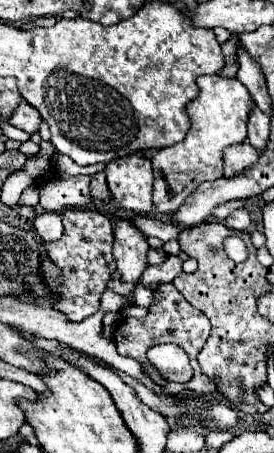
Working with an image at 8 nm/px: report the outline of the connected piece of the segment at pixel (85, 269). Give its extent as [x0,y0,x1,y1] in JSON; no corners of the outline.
[43,208,117,320]

